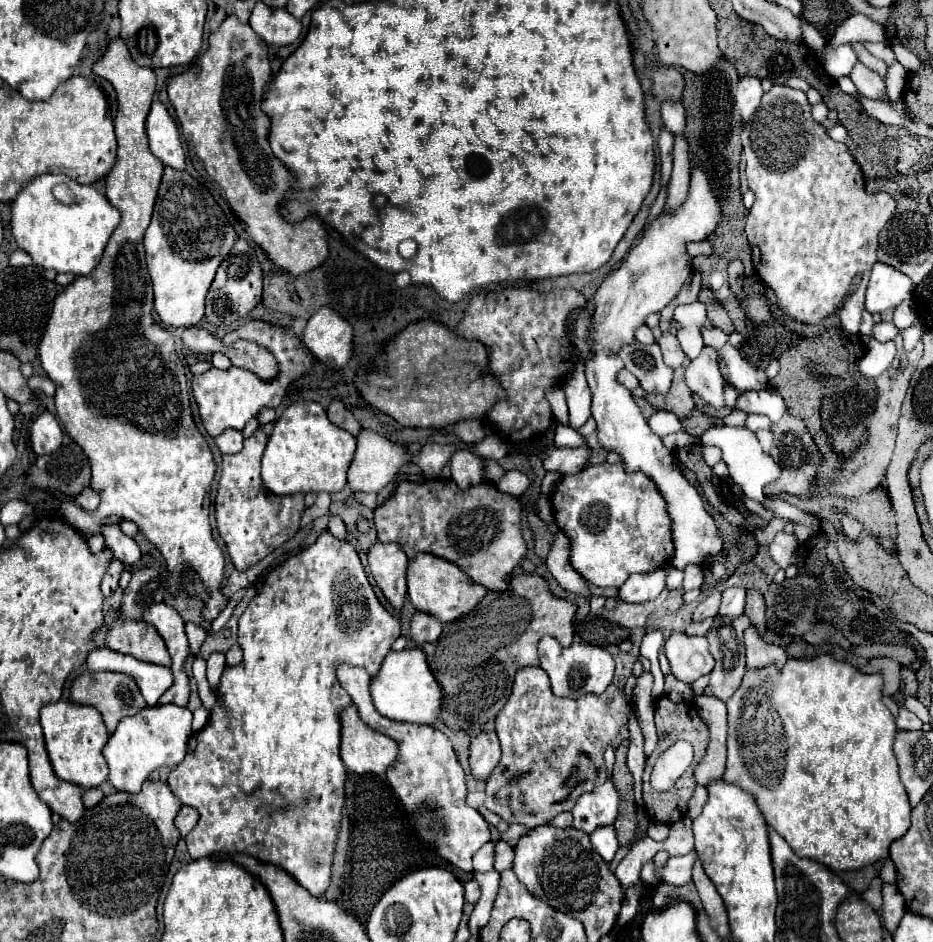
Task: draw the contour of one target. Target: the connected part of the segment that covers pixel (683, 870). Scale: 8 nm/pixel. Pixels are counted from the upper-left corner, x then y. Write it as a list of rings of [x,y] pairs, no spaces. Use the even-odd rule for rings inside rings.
[[[692,850],[690,854],[684,854],[684,856],[670,856],[666,866],[662,866],[660,870],[656,870],[654,862],[648,860],[644,866],[642,866],[642,874],[640,874],[640,880],[646,884],[646,886],[654,886],[654,884],[676,884],[676,886],[682,886],[686,882],[692,880],[692,866],[696,862],[698,854]]]

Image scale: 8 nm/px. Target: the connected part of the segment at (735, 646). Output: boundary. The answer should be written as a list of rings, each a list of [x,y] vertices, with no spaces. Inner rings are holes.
[[[740,616],[740,618],[734,618],[734,620],[730,618],[728,628],[732,630],[734,642],[722,640],[722,628],[724,628],[722,618],[718,618],[714,628],[708,632],[706,638],[710,642],[710,652],[716,660],[716,666],[710,672],[710,682],[704,690],[706,696],[714,696],[714,698],[726,702],[736,692],[736,688],[740,686],[742,676],[746,672],[742,634],[748,626],[750,626],[750,620],[746,620],[746,616]]]

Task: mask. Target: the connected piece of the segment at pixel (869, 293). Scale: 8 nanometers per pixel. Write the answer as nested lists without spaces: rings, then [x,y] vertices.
[[[878,262],[872,268],[870,284],[866,290],[866,310],[870,314],[882,314],[886,310],[892,310],[912,296],[912,288],[914,284],[906,274]]]

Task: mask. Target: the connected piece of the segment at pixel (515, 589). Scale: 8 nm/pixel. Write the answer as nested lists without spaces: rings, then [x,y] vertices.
[[[538,574],[512,576],[508,578],[508,584],[510,590],[488,592],[486,598],[470,614],[444,624],[442,634],[434,644],[422,646],[428,658],[428,666],[444,690],[444,706],[440,720],[452,730],[474,732],[480,730],[488,720],[494,720],[496,714],[500,714],[504,702],[508,702],[510,698],[510,688],[516,672],[526,666],[538,666],[538,642],[542,636],[556,638],[563,647],[572,644],[576,616],[576,606],[572,602],[552,596],[546,580],[540,578]]]

